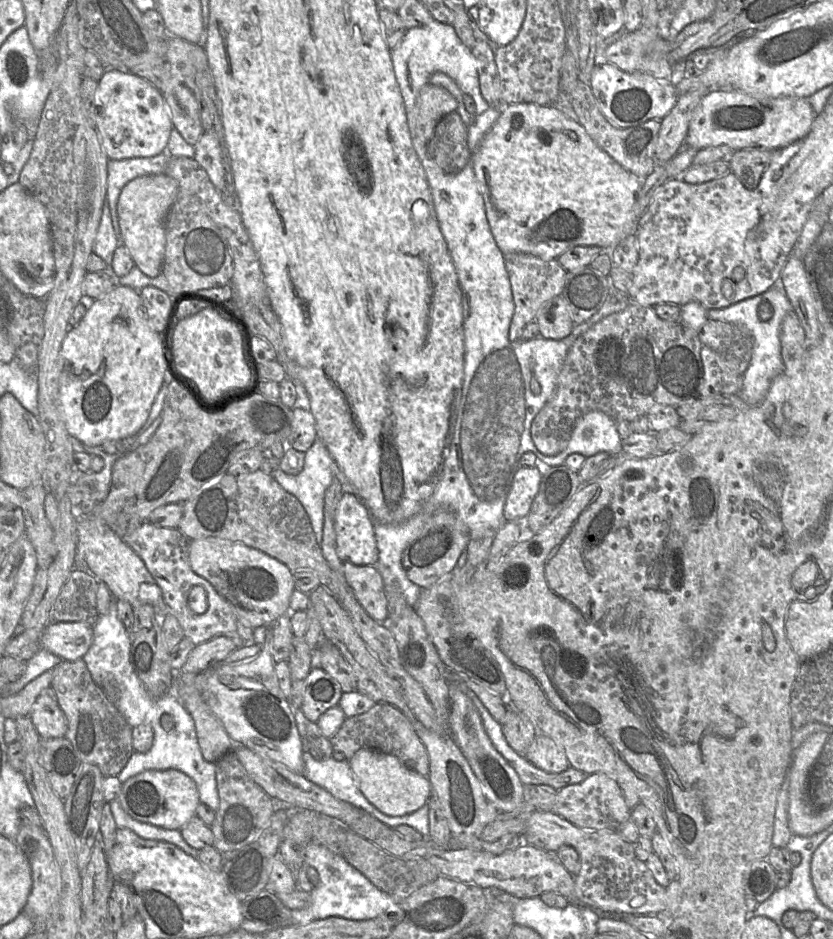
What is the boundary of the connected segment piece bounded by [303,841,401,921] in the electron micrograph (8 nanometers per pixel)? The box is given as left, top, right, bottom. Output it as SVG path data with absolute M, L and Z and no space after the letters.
M313 841L309 843L304 850L303 860L307 866L312 866L319 873L319 883L310 892L311 904L306 907L311 910L314 920L327 917L342 917L362 921L375 919L382 915L389 915L389 913L399 913L399 903L401 901L395 900L392 896L377 888L366 876L351 866L341 855L332 852L320 843Z

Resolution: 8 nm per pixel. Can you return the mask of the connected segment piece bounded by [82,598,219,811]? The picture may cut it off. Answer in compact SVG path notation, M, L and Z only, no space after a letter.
M112 598L109 610L100 615L93 627L93 642L82 658L94 682L103 690L115 687L118 690L113 700L115 706L133 728L148 724L154 732L154 742L148 752L134 752L124 769L117 775L123 784L146 770L176 769L189 775L198 788L200 802L214 811L219 807L219 794L216 782L216 763L204 759L196 733L195 722L175 694L154 699L136 674L130 658L132 636L119 619L116 599Z

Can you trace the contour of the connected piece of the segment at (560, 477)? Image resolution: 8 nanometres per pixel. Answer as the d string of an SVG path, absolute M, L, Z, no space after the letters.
M565 465L550 467L542 474L539 490L525 518L527 528L533 533L538 533L547 527L580 488L578 472Z

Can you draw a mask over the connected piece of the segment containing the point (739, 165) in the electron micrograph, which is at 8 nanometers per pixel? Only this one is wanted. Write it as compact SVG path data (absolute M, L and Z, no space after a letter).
M746 148L735 150L730 162L730 171L749 189L758 186L763 174L770 166L774 150L768 148Z

